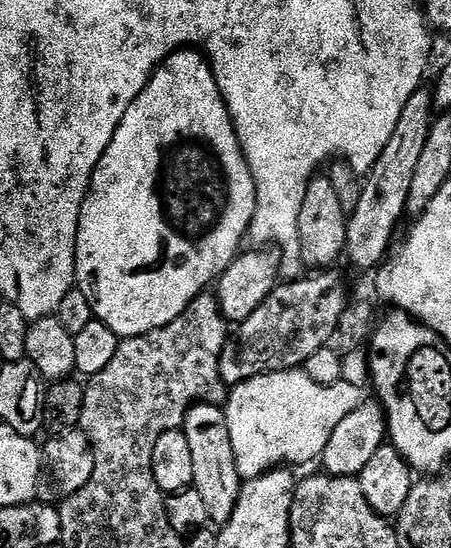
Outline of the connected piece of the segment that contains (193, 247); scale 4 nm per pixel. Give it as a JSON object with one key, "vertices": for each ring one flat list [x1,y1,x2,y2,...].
{"vertices":[[188,47,172,52,165,59,165,63,160,64,157,71,154,72,153,77,147,82,147,86,139,94,139,98,135,102,131,102,127,114,123,114,123,122,119,122,103,158,93,172,89,193,85,196,81,207,79,230,77,231,76,287,87,296,94,317,102,320,118,338,146,336,149,332,154,332,175,322,175,318,179,318,188,310,189,303,208,289,205,287,209,283,210,287,229,269,231,262,237,259,242,251,241,243,250,235,256,205,255,178,241,149,229,107,225,105,219,86,215,82,213,67,209,64,204,51]]}

